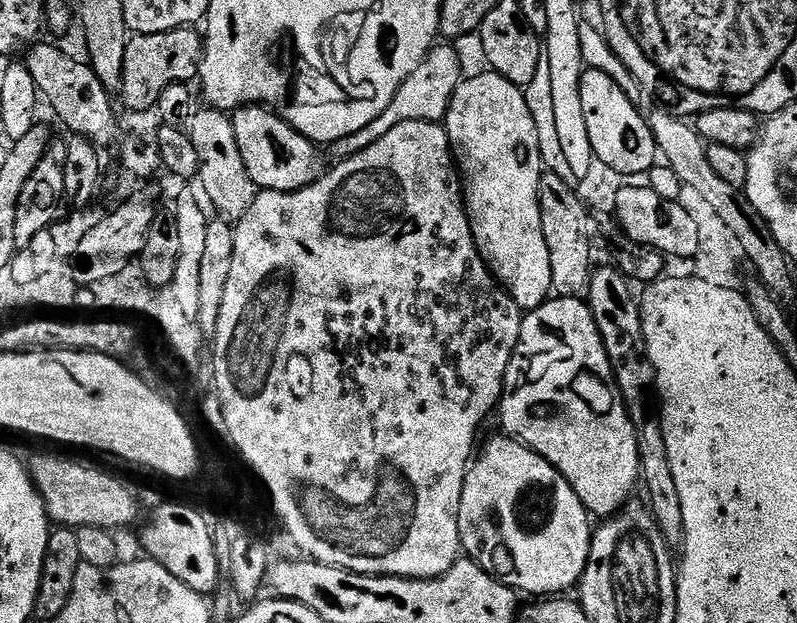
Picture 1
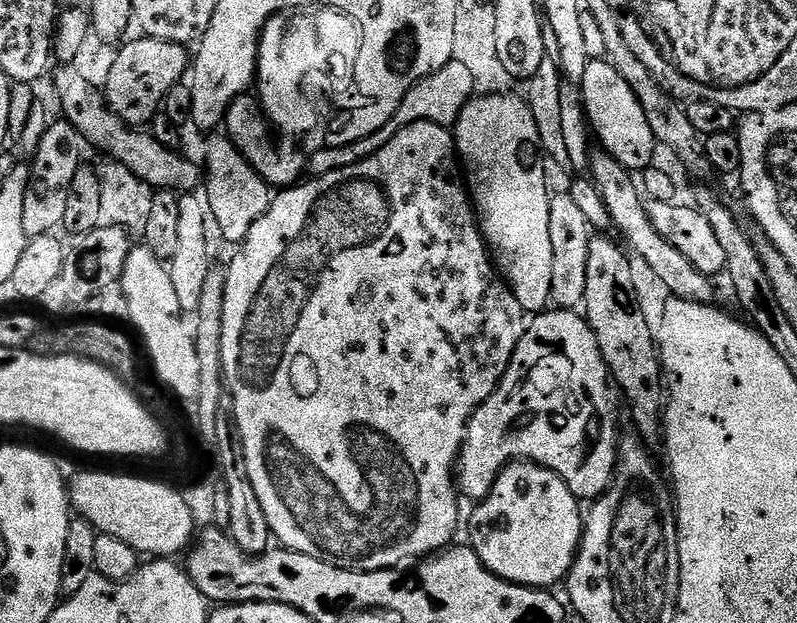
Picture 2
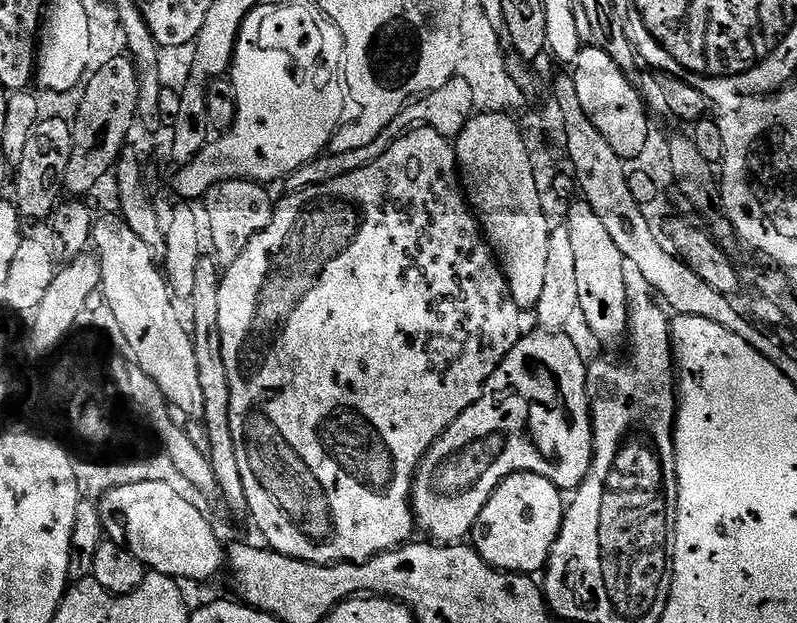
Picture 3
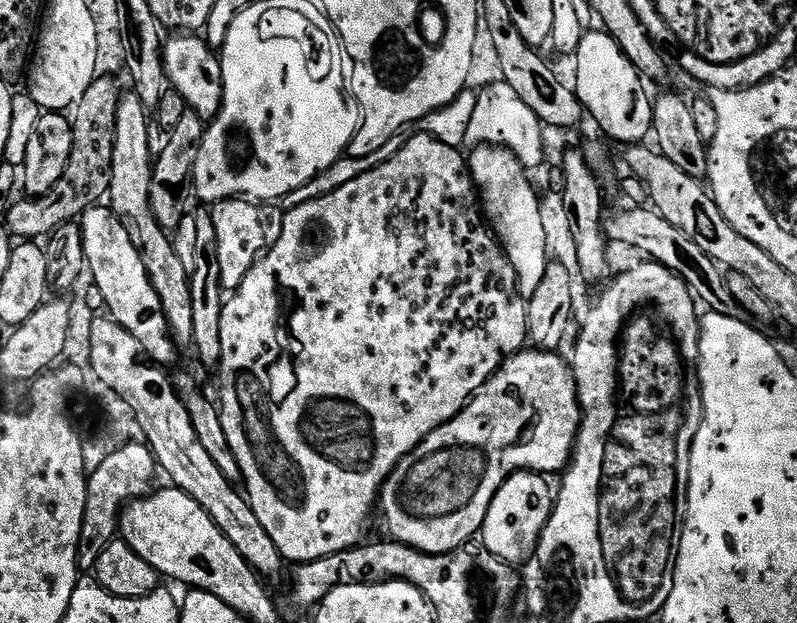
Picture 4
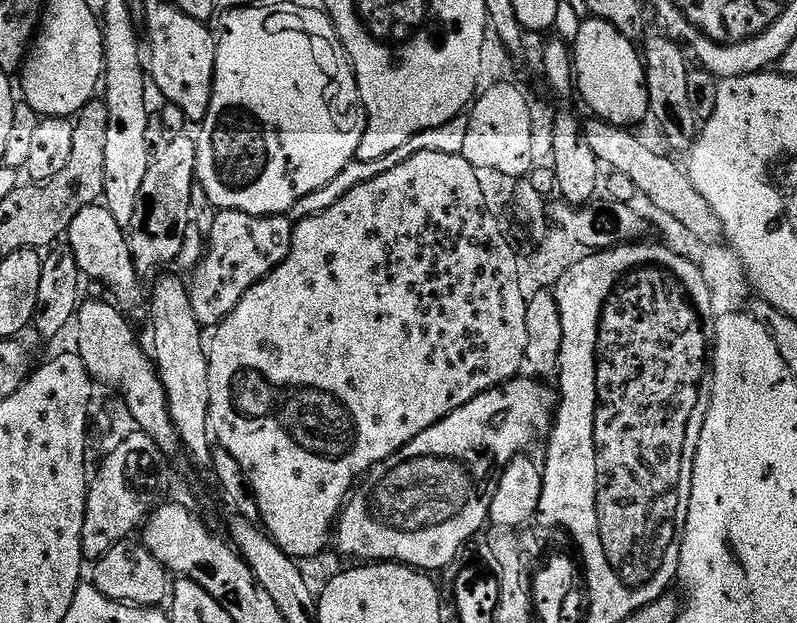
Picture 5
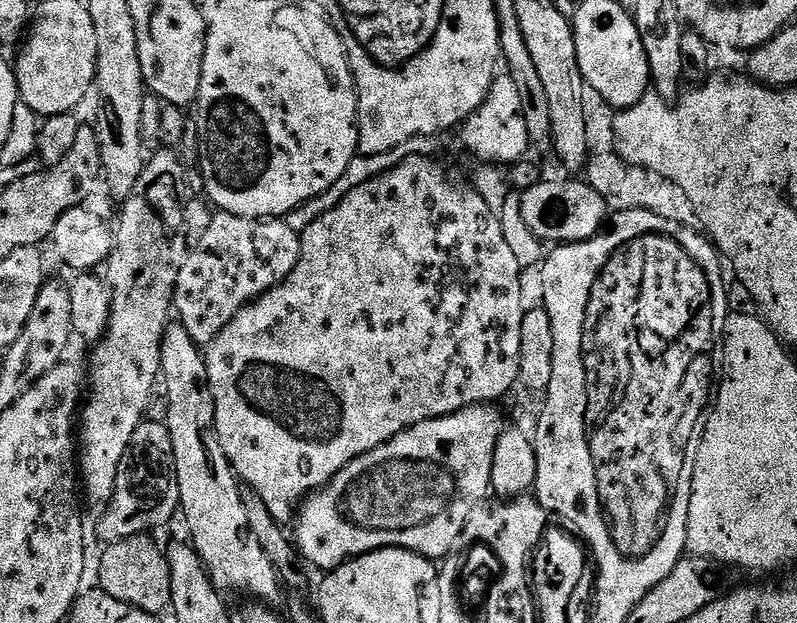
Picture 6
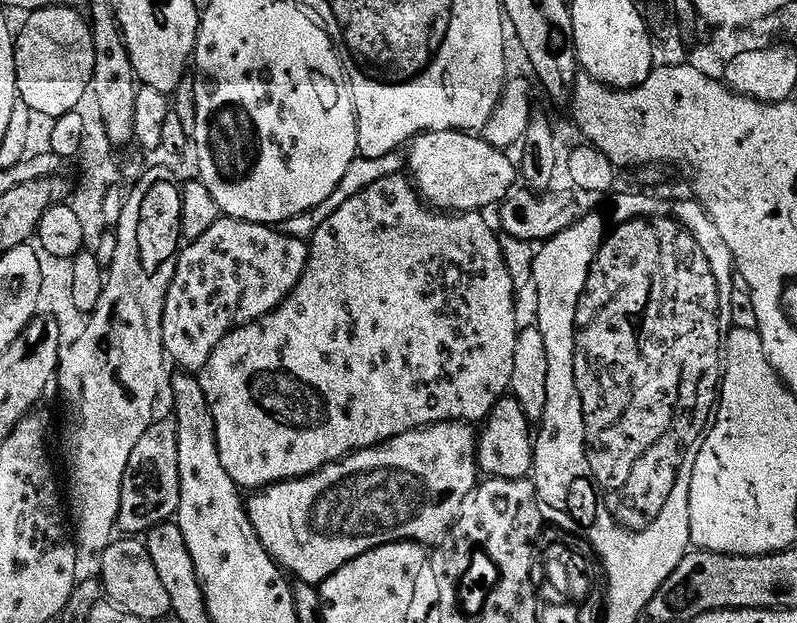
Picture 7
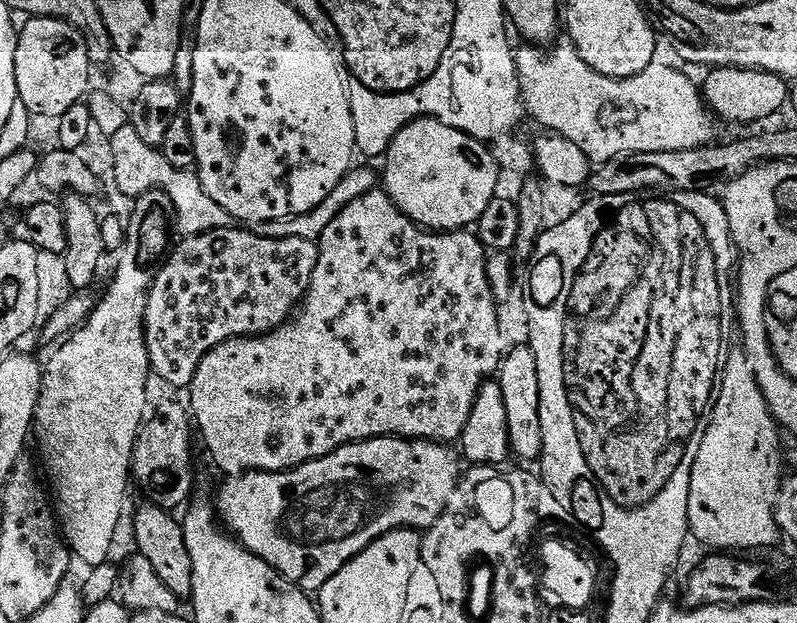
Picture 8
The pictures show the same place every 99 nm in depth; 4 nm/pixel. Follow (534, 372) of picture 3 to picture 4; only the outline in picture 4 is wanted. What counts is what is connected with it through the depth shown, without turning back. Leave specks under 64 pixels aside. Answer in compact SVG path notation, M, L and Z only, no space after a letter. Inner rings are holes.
M521 350L515 356L509 356L504 361L499 372L495 372L482 387L476 391L476 395L469 400L465 408L458 415L438 426L438 430L431 432L417 448L410 454L406 454L400 459L400 464L388 475L380 487L378 497L378 520L384 523L384 528L391 539L396 540L399 544L405 544L411 548L416 548L419 552L429 552L430 554L442 554L443 552L453 552L456 549L463 549L468 539L472 535L479 533L486 522L486 514L490 502L494 498L496 491L507 482L508 477L513 472L539 472L549 474L548 472L563 473L567 469L569 460L572 459L572 450L576 446L576 435L580 429L580 399L576 393L576 379L572 376L572 370L567 359L564 360L552 350Z

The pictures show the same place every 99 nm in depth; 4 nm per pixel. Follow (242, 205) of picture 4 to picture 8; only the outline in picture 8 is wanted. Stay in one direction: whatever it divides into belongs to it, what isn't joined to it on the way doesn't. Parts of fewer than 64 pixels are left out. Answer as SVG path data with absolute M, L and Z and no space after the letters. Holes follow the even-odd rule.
M240 226L219 228L201 236L190 236L179 241L181 244L171 249L170 255L161 263L160 271L156 273L156 281L148 291L146 314L144 315L144 337L148 347L148 362L151 371L160 380L165 380L172 388L191 389L192 379L206 354L228 340L239 340L245 336L264 336L276 328L288 323L290 317L297 311L298 305L308 294L308 287L314 278L314 266L318 266L320 253L317 241L303 240L302 238L262 238L255 230L245 230Z

